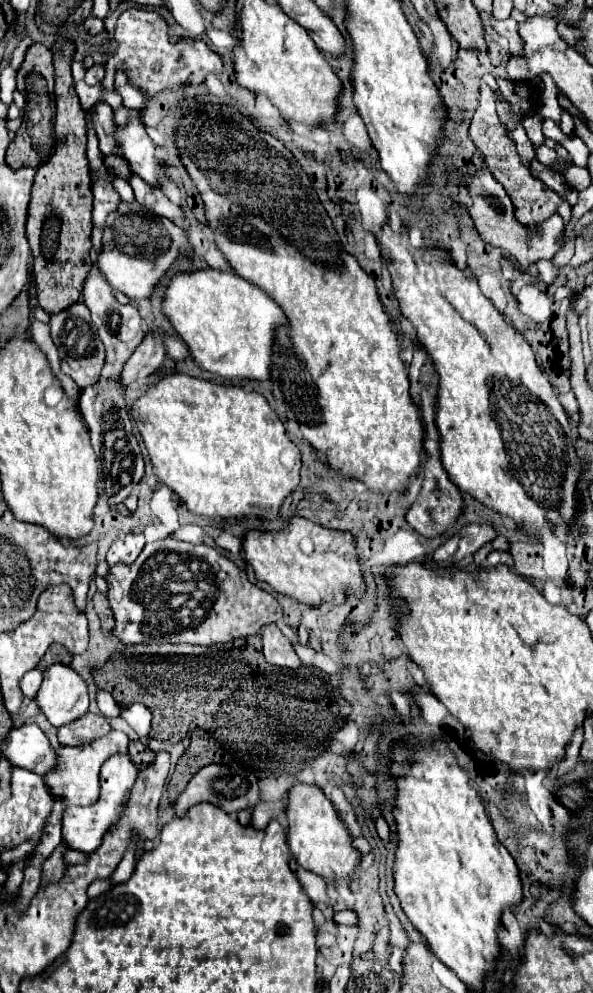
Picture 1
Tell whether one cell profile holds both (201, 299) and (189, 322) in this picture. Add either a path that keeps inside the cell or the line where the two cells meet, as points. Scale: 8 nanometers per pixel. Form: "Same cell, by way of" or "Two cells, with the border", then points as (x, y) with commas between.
Same cell, by way of (196, 311)

